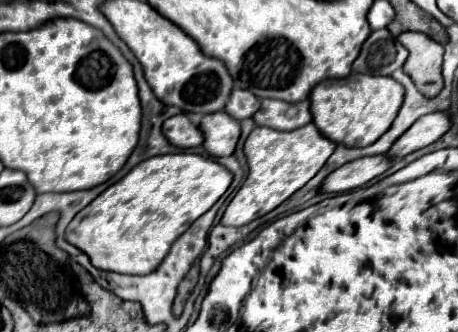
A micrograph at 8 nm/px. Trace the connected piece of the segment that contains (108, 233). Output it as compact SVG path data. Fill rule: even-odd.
M164 154L154 156L134 166L122 180L106 188L96 200L82 208L66 228L66 240L86 252L96 268L118 274L150 274L170 252L170 246L180 238L194 220L208 212L232 182L230 170L222 164L198 154Z

